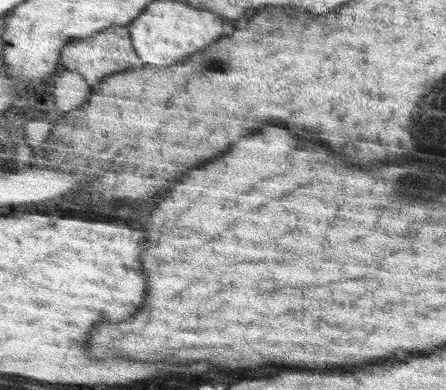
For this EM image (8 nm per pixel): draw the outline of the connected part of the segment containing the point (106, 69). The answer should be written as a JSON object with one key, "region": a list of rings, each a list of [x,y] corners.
{"region":[[[109,28],[109,32],[98,32],[97,36],[91,38],[81,38],[81,40],[73,40],[71,44],[65,46],[65,56],[61,56],[61,64],[67,70],[75,70],[79,72],[89,84],[99,82],[99,76],[109,76],[115,72],[123,72],[123,70],[131,70],[131,68],[139,68],[143,66],[143,62],[139,60],[139,56],[135,54],[133,46],[131,46],[131,38],[127,28]]]}

